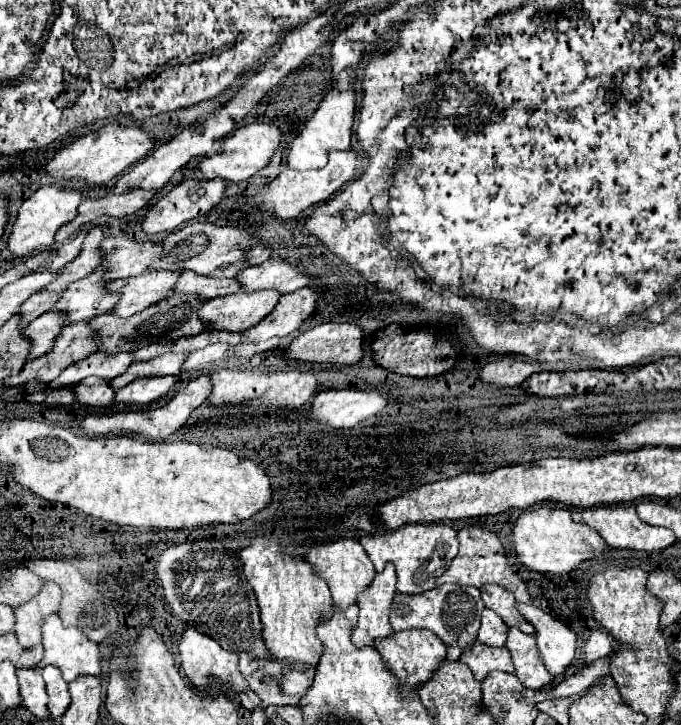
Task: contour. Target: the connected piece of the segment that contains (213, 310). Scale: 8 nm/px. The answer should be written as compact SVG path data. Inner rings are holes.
M274 290L236 292L206 302L198 310L198 318L210 328L246 332L254 328L262 318L266 318L266 314L270 314L280 296L282 294L274 294Z

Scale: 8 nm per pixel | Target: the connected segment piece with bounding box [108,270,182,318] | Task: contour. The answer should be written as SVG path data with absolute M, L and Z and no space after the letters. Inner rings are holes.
M154 270L144 272L140 276L130 278L118 278L110 282L110 292L120 292L122 298L114 306L114 314L118 316L134 316L152 304L168 298L174 294L174 286L178 278L182 276L182 270Z

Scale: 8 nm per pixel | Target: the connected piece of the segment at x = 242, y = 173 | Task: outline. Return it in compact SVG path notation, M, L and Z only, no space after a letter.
M254 122L248 126L242 126L232 134L226 136L224 146L218 154L204 158L200 162L200 170L204 174L204 178L222 178L228 182L240 182L240 180L248 180L250 176L254 176L258 170L262 170L264 166L270 164L272 156L276 154L280 142L282 142L282 130L274 124L266 124L266 122Z

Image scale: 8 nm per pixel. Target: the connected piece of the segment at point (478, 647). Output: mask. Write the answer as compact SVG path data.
M474 642L474 646L470 646L470 650L462 650L460 662L468 664L474 678L484 680L484 676L492 670L502 670L502 672L514 672L512 660L510 660L510 652L500 646L482 646L480 642Z

